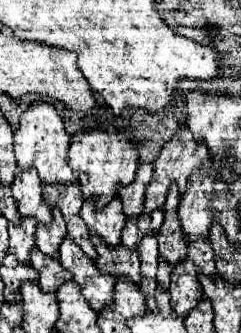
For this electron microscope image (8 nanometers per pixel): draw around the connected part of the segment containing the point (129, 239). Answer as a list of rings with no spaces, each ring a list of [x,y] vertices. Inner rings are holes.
[[[126,220],[126,226],[124,226],[124,232],[122,232],[122,244],[128,248],[128,250],[136,250],[140,240],[144,238],[146,234],[140,232],[140,228],[136,226],[136,220]]]

